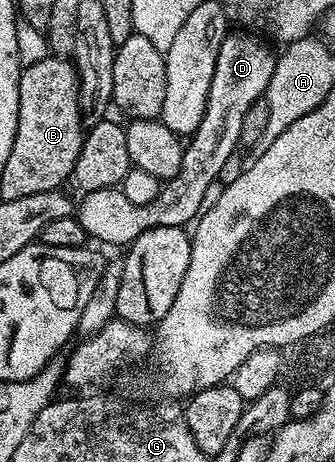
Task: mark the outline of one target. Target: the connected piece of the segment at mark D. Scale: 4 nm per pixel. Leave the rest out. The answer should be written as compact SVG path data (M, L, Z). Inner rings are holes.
M229 33L218 49L218 61L214 69L214 81L210 81L210 97L206 101L206 113L190 142L185 146L182 169L161 186L160 195L150 205L134 205L126 201L126 193L120 187L87 192L78 203L78 218L82 229L100 243L113 243L127 248L142 233L155 227L187 228L201 214L204 198L222 173L222 165L231 155L237 154L242 116L254 101L268 90L268 82L276 68L277 56L263 43L256 33Z

